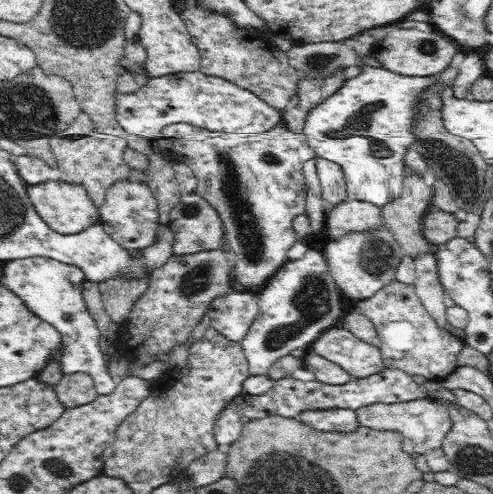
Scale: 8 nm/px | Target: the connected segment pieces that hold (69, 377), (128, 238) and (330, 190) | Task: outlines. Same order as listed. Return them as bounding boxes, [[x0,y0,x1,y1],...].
[[54,372,98,408],[99,179,162,251],[314,157,348,209]]

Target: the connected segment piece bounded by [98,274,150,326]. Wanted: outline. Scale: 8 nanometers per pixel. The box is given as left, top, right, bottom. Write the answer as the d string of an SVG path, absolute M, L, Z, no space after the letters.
M150 275L142 278L110 278L98 282L102 304L108 317L116 324L123 325L129 318L136 301L144 294L149 285Z

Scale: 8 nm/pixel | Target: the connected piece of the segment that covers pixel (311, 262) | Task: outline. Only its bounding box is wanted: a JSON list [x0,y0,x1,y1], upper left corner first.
[241,251,342,376]

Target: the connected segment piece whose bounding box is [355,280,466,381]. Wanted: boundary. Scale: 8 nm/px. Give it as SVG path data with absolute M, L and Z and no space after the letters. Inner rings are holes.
M394 280L374 296L355 303L356 311L375 324L380 339L377 346L386 368L400 369L406 374L418 374L427 381L435 381L444 380L458 367L457 357L466 346L465 341L443 329L431 318L415 293L414 285Z

